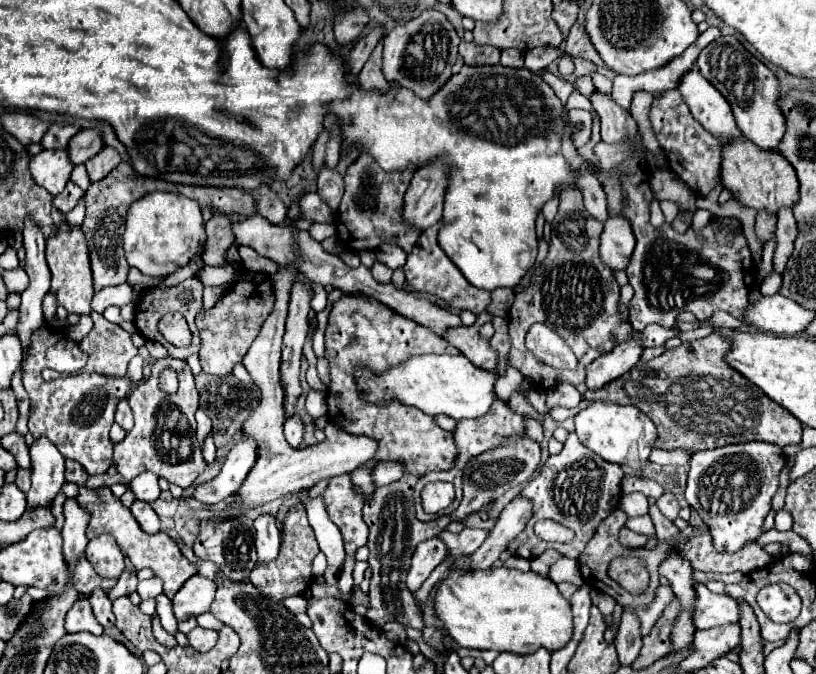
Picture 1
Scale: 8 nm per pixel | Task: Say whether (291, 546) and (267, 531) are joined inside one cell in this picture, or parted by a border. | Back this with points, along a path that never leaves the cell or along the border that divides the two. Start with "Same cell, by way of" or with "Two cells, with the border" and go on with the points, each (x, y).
Two cells, with the border (257, 562), (271, 562), (271, 560), (274, 560), (279, 555), (279, 548), (281, 547), (281, 535)

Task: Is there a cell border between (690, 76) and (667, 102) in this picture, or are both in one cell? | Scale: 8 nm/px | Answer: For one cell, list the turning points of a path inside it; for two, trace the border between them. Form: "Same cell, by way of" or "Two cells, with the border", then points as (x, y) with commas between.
Two cells, with the border (677, 88), (684, 103), (688, 105), (689, 110), (692, 112), (693, 118), (697, 119), (697, 122), (700, 122), (701, 125)

